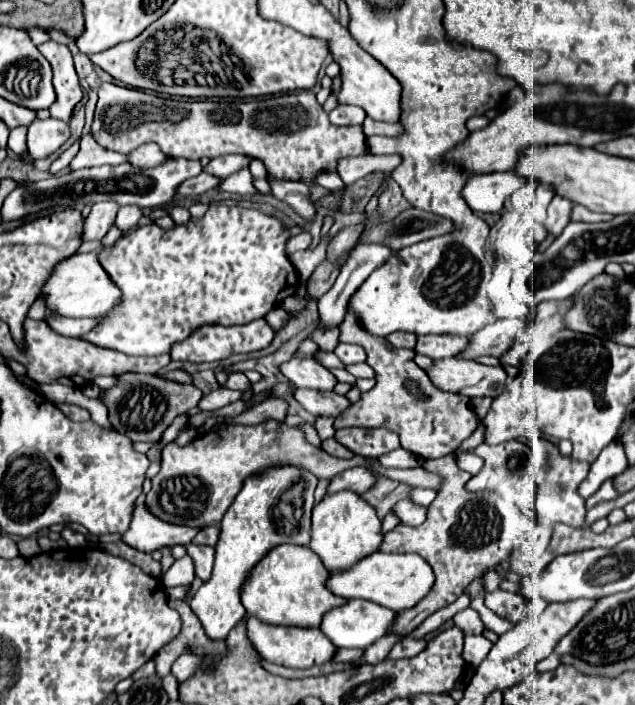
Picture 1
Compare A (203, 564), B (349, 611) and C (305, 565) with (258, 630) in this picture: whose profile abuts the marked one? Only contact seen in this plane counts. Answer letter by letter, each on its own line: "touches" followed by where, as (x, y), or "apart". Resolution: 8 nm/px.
A: apart
B: touches (327, 637)
C: touches (279, 624)

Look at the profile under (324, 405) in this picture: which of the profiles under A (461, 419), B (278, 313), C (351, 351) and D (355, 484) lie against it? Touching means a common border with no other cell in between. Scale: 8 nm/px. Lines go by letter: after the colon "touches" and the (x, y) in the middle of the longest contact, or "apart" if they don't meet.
A: touches (343, 410)
B: apart
C: apart
D: apart

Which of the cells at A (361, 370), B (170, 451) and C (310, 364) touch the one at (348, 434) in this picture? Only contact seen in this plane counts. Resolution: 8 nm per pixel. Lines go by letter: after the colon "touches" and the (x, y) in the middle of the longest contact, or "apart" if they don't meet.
A: apart
B: touches (366, 457)
C: apart

